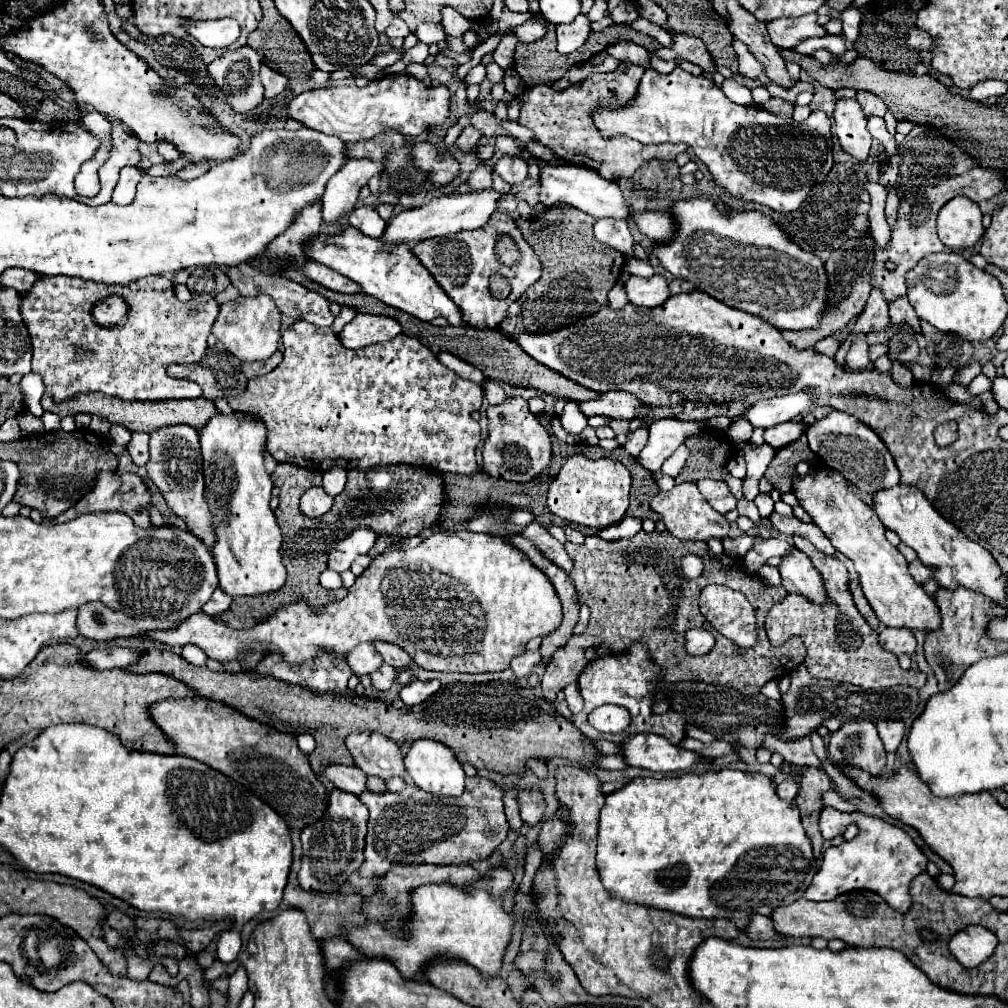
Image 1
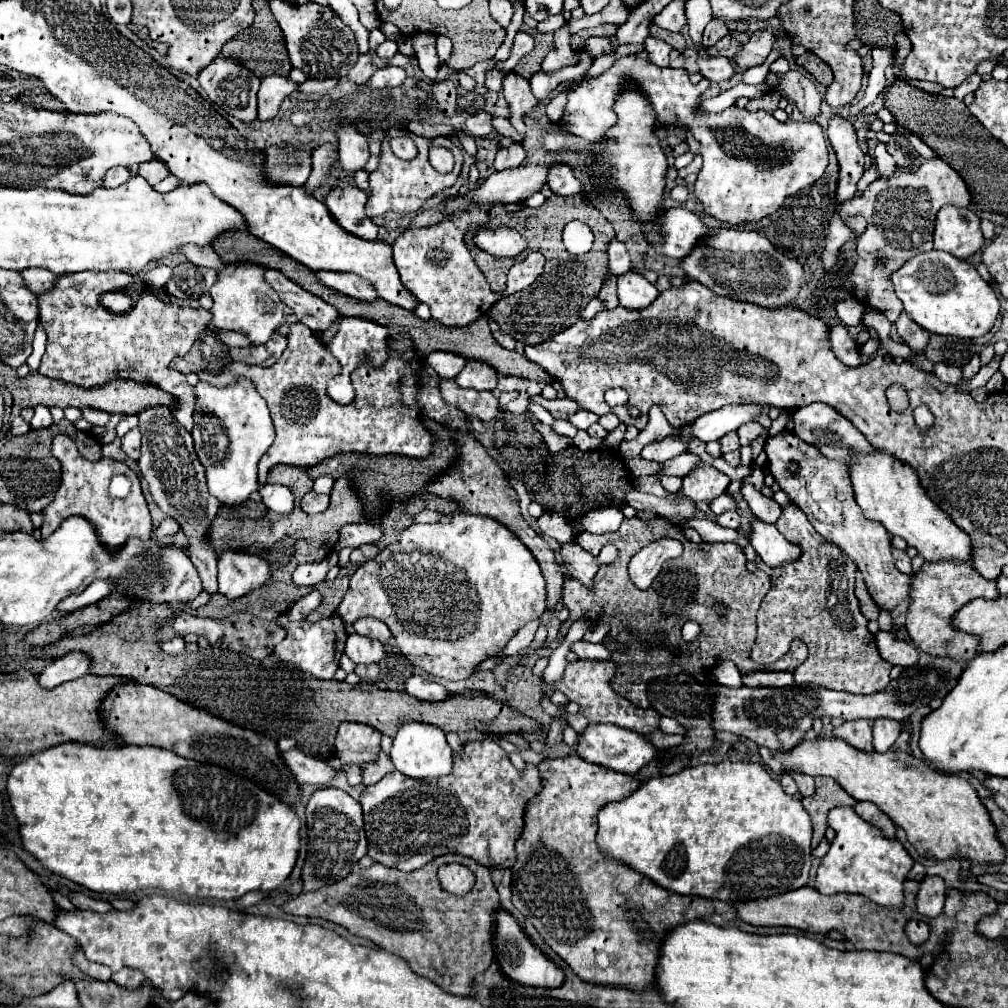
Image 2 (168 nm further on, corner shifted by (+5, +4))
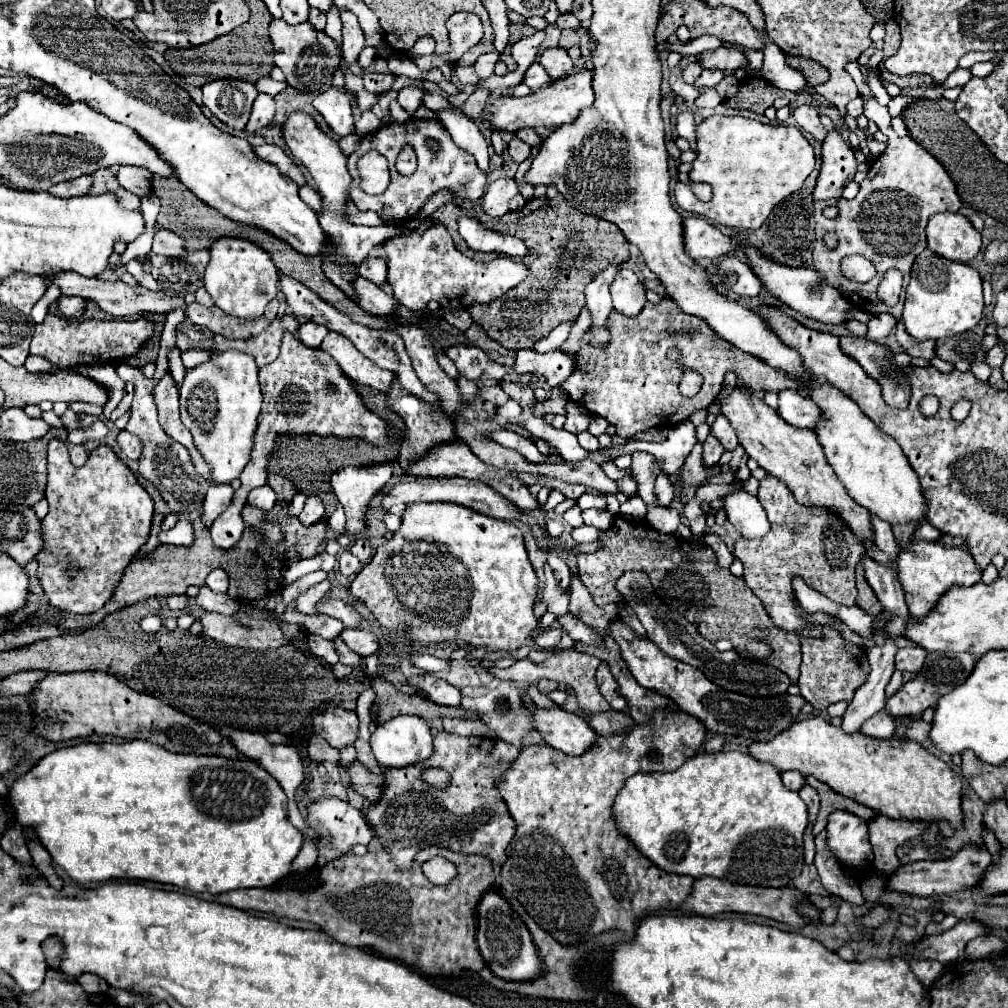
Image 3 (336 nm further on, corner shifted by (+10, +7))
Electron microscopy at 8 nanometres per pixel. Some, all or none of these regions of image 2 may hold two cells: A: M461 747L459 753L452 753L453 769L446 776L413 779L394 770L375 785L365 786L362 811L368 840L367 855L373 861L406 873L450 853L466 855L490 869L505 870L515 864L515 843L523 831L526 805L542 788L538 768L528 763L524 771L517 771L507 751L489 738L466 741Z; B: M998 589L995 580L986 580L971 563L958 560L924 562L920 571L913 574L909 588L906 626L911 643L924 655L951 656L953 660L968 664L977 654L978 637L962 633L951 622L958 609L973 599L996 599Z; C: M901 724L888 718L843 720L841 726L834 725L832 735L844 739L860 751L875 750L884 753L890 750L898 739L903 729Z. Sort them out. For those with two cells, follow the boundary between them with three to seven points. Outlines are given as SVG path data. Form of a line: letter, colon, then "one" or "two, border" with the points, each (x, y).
A: one
B: one
C: two, border (874, 720), (872, 726), (872, 746), (874, 749)

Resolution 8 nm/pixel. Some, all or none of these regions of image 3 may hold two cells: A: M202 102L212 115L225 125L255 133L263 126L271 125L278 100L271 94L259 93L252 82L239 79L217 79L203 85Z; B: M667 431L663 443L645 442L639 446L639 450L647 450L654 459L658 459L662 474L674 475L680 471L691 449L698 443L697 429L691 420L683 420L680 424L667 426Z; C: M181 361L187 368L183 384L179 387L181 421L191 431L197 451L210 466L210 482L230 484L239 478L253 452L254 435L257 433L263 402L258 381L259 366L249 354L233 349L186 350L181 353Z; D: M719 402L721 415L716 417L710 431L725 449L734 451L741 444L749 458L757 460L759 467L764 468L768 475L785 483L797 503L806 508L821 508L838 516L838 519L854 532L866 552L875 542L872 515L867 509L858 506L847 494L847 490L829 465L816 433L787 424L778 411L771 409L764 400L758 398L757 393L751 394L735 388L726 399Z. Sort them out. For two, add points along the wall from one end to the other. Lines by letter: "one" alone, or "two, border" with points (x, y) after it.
A: two, border (260, 93), (252, 102), (244, 129)
B: one
C: two, border (210, 351), (210, 359), (187, 369)
D: two, border (721, 415), (732, 426), (739, 444)

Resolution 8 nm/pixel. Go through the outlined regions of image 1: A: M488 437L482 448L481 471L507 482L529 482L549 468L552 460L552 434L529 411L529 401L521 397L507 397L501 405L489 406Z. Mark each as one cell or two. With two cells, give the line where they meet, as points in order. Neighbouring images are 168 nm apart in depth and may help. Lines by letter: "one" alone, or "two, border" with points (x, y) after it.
A: one

